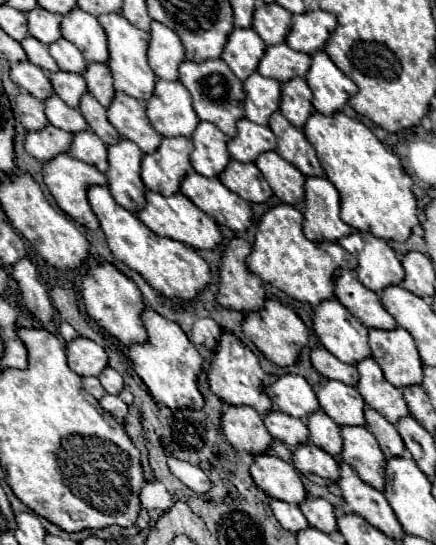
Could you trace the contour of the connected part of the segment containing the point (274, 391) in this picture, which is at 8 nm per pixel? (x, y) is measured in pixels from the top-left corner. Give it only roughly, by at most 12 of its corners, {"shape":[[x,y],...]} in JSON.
{"shape":[[298,374],[266,386],[274,410],[306,418],[320,408]]}

